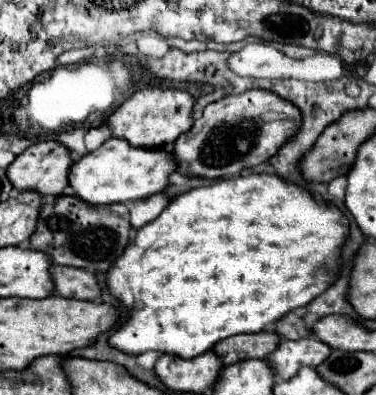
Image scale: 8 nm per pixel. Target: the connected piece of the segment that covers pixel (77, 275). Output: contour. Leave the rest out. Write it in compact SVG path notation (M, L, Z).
M51 266L49 274L53 280L51 296L75 298L75 300L93 300L99 296L99 286L97 286L95 274L91 274L87 270Z

